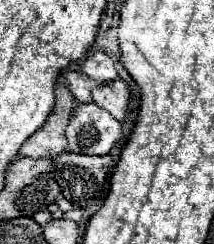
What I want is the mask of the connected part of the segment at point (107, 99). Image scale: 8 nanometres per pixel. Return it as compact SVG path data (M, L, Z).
M115 80L109 84L103 84L93 90L93 100L107 112L111 112L117 120L127 120L129 106L131 106L131 86L123 80Z

